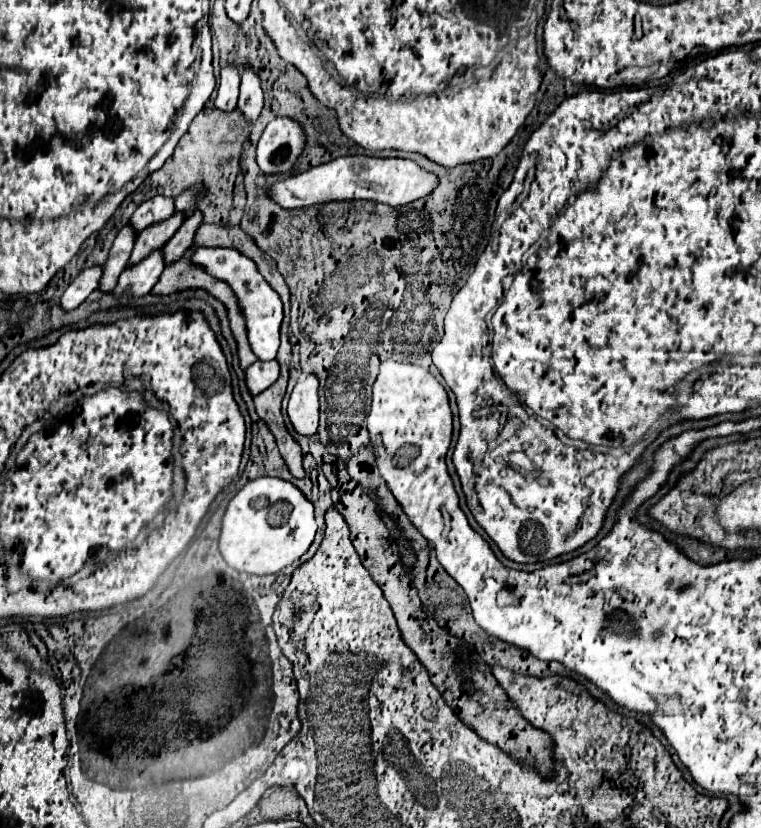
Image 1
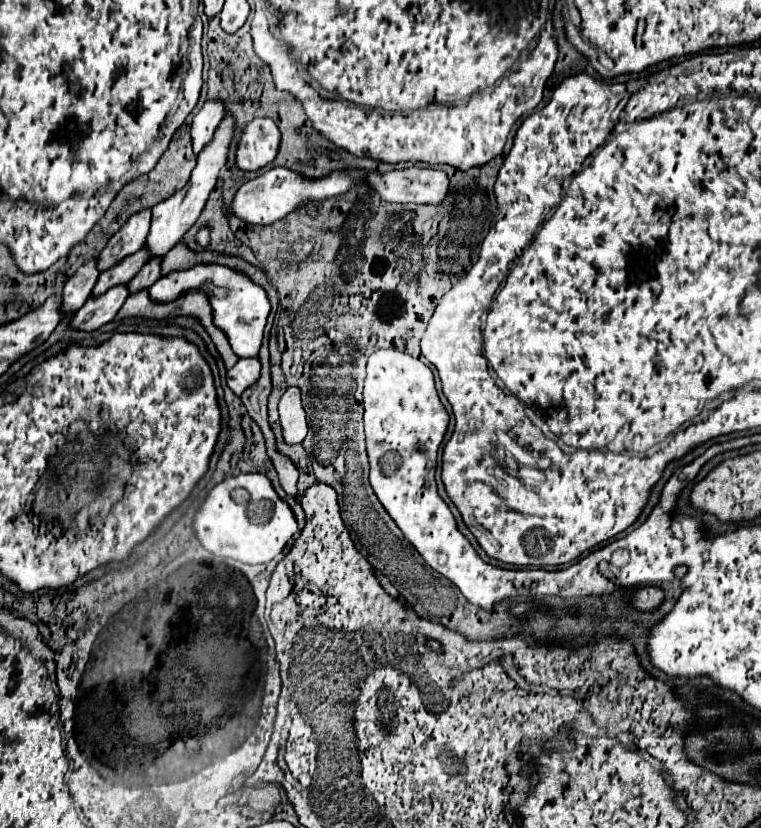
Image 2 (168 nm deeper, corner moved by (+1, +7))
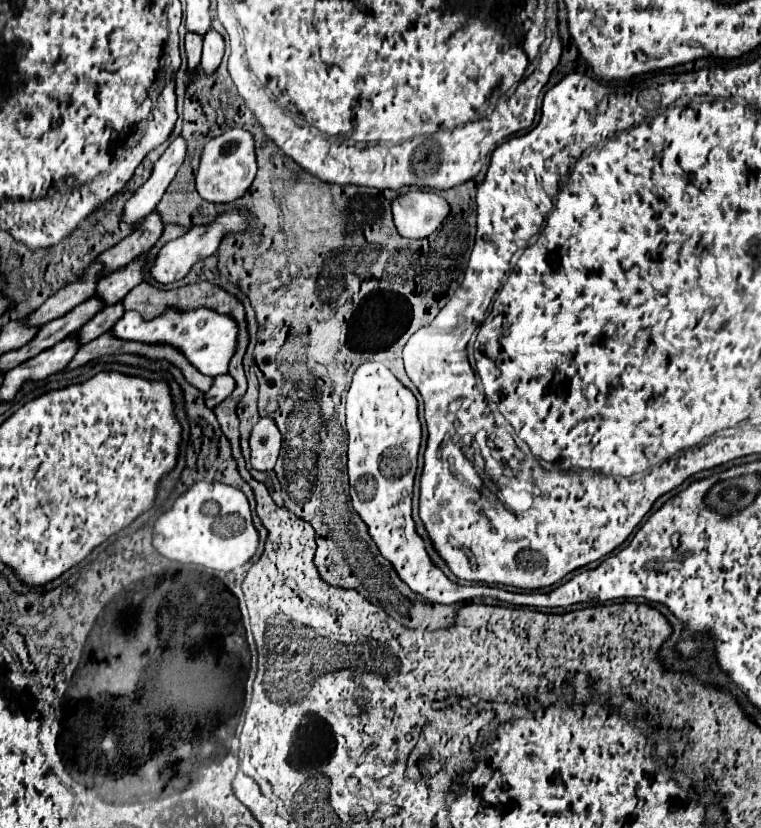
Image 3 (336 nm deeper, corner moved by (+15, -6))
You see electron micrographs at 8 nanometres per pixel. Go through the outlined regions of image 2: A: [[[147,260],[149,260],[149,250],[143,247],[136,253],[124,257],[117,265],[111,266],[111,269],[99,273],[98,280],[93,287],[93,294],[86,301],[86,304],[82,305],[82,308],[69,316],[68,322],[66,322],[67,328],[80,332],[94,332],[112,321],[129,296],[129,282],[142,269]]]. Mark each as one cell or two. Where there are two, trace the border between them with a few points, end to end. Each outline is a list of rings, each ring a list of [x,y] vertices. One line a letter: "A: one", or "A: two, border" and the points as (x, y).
A: two, border (127, 285), (125, 283), (117, 284), (97, 296), (92, 296)

